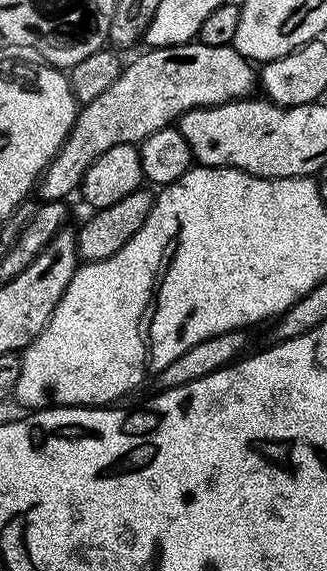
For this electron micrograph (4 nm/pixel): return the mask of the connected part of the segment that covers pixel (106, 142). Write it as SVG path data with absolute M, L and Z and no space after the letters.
M198 41L182 43L176 47L153 47L144 50L144 55L136 57L132 63L124 66L123 72L93 101L82 104L78 108L73 129L68 133L67 139L61 145L61 149L53 157L53 161L43 173L43 178L37 184L37 195L40 200L52 199L66 200L80 190L85 169L105 153L105 149L113 149L113 145L125 145L143 142L145 137L157 133L157 129L165 129L172 126L186 113L198 107L216 107L222 103L233 103L237 99L246 99L252 94L251 90L257 87L257 71L252 60L249 60L235 50L234 46L218 47L217 45L205 45Z

